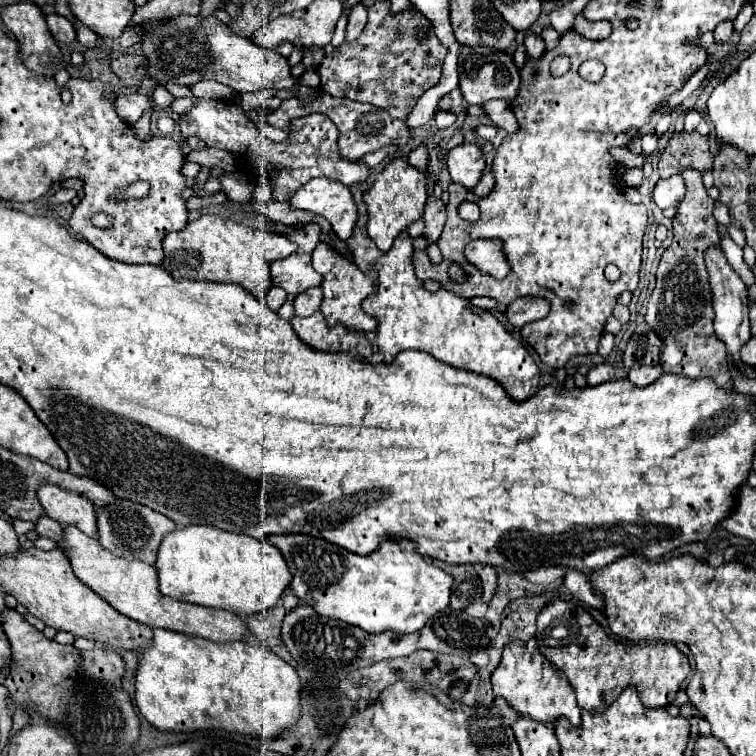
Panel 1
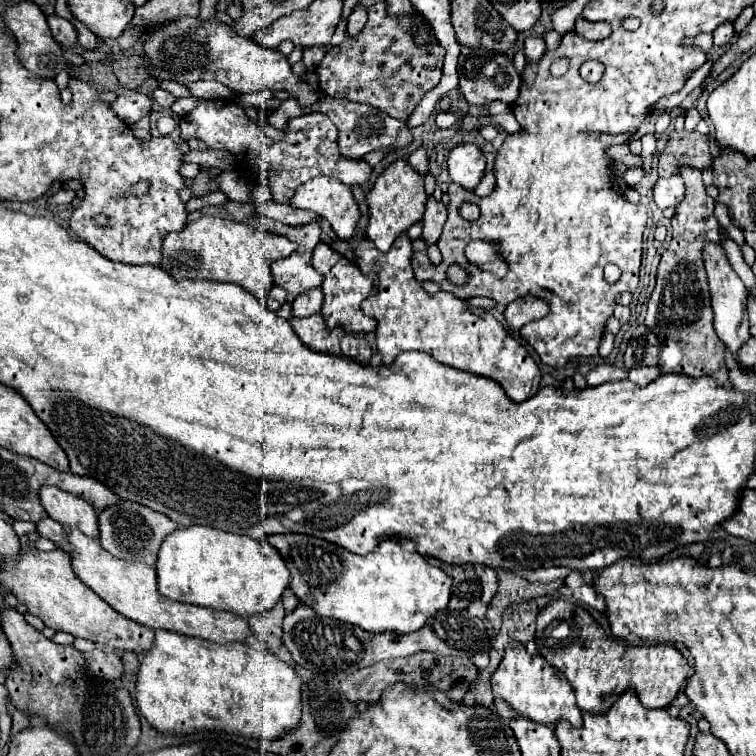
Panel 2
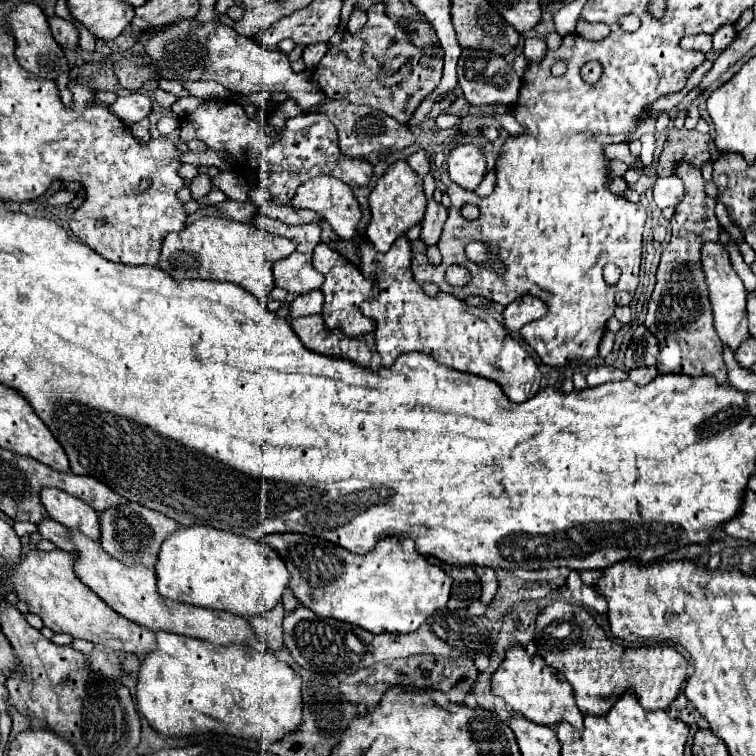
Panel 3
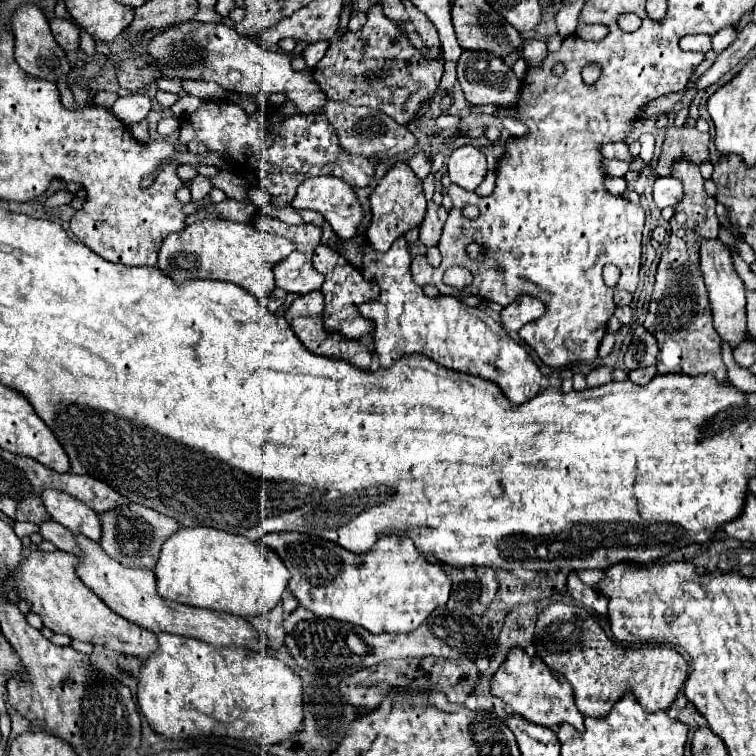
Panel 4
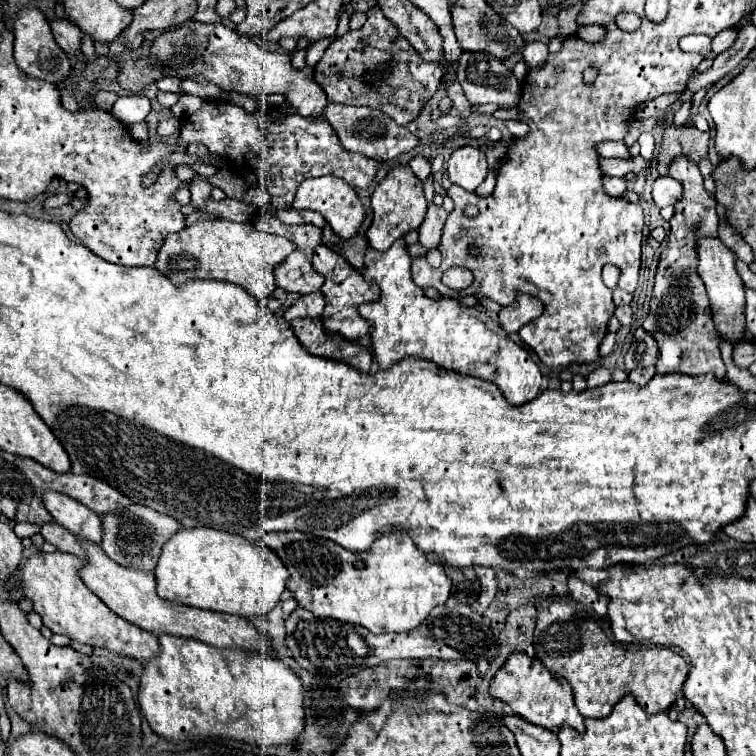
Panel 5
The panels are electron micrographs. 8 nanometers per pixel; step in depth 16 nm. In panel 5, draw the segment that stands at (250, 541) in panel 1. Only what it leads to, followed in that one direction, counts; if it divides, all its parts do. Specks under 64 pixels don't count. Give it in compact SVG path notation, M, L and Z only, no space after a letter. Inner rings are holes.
M200 526L182 528L164 544L154 576L156 592L164 600L252 618L270 612L280 602L290 574L266 546L224 530Z

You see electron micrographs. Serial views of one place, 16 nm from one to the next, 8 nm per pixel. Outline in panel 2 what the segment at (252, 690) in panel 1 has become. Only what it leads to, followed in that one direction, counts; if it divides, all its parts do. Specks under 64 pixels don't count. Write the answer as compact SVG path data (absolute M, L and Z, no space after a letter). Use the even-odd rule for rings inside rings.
M154 630L154 646L140 656L136 704L150 726L160 732L224 730L268 742L298 724L300 678L276 654L244 642L214 644L186 634Z

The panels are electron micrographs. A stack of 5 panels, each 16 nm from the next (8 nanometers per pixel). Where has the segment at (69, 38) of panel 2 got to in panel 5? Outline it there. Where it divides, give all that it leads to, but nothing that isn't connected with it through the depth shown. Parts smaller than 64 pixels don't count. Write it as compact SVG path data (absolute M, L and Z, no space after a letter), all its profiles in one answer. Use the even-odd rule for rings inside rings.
M60 18L52 20L50 26L52 26L52 34L54 34L58 46L60 46L64 52L76 54L76 52L80 50L82 32L80 32L78 26L74 26L74 24L68 22L68 20L60 20Z

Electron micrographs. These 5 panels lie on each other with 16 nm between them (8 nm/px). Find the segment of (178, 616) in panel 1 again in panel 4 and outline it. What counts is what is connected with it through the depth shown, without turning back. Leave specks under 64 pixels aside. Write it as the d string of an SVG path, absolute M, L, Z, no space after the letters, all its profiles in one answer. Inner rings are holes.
M74 532L72 536L82 552L82 556L78 556L78 566L76 566L78 578L122 618L126 618L134 624L140 624L140 626L152 630L154 634L156 632L170 632L170 634L180 634L180 636L188 636L188 638L200 638L200 640L216 644L216 646L236 644L236 646L256 648L256 644L258 644L260 650L266 650L266 642L254 632L252 624L246 618L236 616L236 614L228 614L228 612L204 610L204 608L166 600L166 598L158 596L158 592L156 592L154 570L148 570L144 566L142 568L140 566L134 566L134 568L124 566L118 560L110 558L100 548L98 542L94 542L90 538L86 540L86 536L80 536L78 532Z

